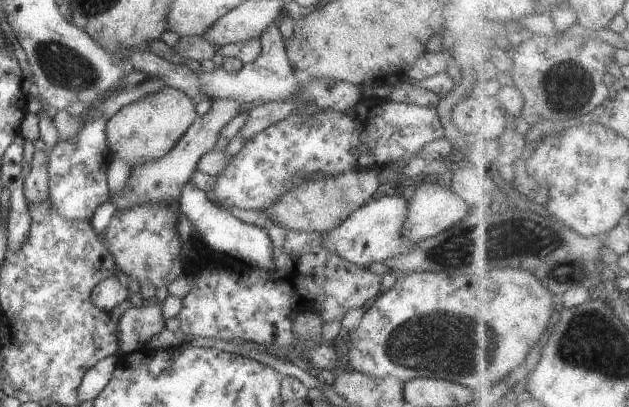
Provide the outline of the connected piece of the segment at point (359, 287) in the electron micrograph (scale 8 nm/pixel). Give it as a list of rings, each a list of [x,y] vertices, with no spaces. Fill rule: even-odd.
[[[226,207],[222,209],[241,222],[266,230],[272,242],[277,267],[274,270],[240,270],[204,266],[202,270],[198,270],[194,274],[194,286],[182,299],[182,310],[176,316],[184,334],[194,338],[216,338],[228,343],[258,343],[264,350],[287,354],[291,353],[296,345],[292,326],[297,318],[299,305],[300,308],[306,308],[306,304],[314,302],[315,312],[326,313],[326,316],[323,316],[325,322],[341,322],[348,310],[359,306],[367,308],[382,294],[382,278],[362,265],[352,264],[328,252],[322,246],[324,233],[286,230],[262,210]],[[296,246],[300,254],[304,254],[304,266],[300,266],[294,256]],[[310,273],[314,273],[314,278]]]

